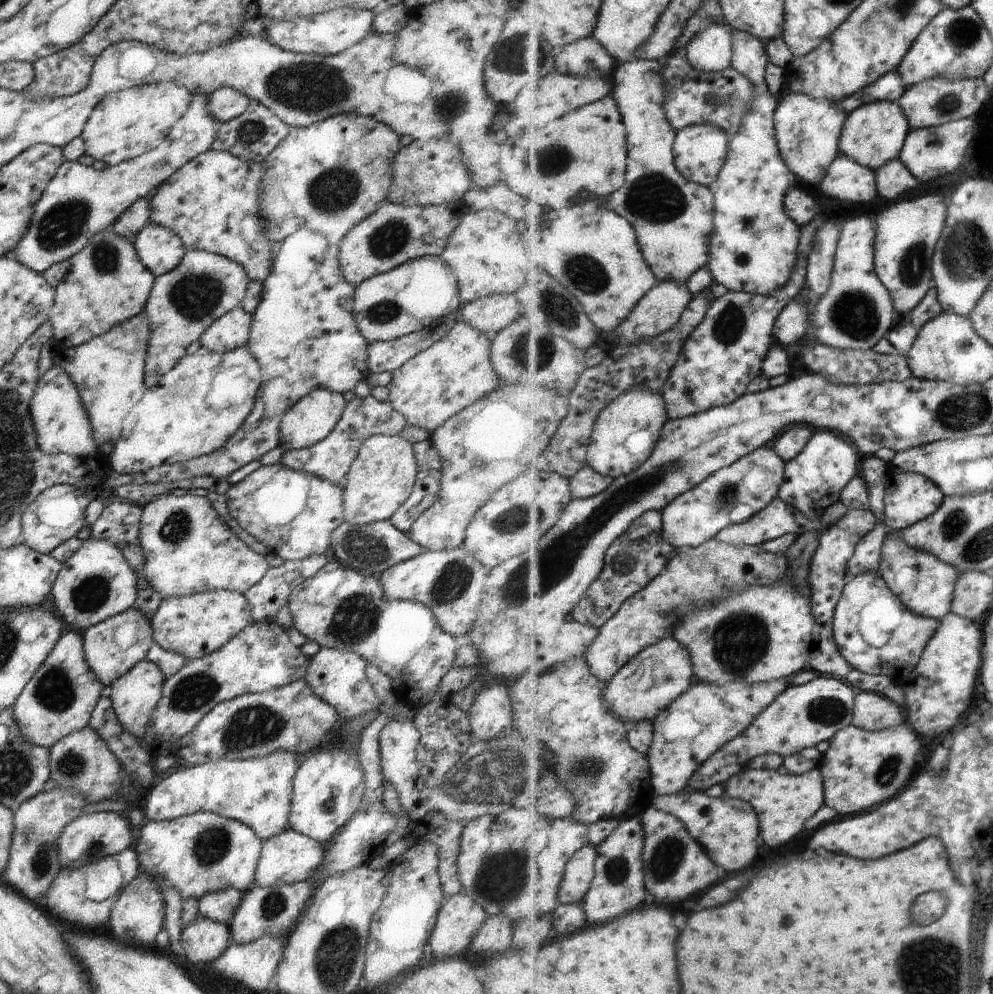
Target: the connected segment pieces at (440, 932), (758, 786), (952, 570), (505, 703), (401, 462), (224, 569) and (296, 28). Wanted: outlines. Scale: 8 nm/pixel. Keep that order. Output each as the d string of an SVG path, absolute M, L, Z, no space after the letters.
M464 892L445 898L428 941L436 960L464 954L487 917Z
M746 766L727 785L727 795L750 801L762 821L762 836L770 846L782 846L794 840L806 822L827 804L825 776L822 769L803 775L784 775L770 769L753 769Z
M897 532L886 539L883 548L881 574L889 582L890 588L915 613L935 619L946 618L953 612L955 591L960 580L959 570L934 553L911 547Z
M492 684L478 690L467 711L474 739L494 740L514 732L509 687Z
M376 435L366 439L346 475L344 520L351 525L362 526L389 519L410 498L417 472L413 443L399 435Z
M200 492L168 493L153 499L143 508L139 524L139 541L145 558L144 576L161 599L185 597L206 591L236 591L242 593L254 586L266 574L270 558L252 551L226 524L210 501Z
M340 7L312 17L296 17L295 19L276 20L264 15L260 16L260 14L258 16L272 44L285 51L320 56L332 56L344 52L365 39L370 33L374 33L374 17L372 11L350 7Z

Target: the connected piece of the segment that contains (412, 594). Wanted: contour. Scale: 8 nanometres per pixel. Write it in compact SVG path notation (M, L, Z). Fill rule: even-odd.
M462 547L428 551L391 566L376 576L385 595L394 600L416 601L432 611L438 626L453 637L470 632L477 619L477 606L481 603L488 568L484 568Z

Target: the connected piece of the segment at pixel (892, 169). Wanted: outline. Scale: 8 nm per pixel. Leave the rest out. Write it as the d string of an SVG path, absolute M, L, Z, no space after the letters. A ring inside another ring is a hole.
M902 159L891 160L876 173L880 194L890 200L914 195L922 182Z

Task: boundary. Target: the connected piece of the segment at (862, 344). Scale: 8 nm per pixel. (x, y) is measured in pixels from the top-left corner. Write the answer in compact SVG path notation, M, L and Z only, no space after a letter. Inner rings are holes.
M860 216L842 220L842 238L837 252L833 287L820 296L815 314L815 328L810 328L805 344L822 341L839 349L867 351L886 339L897 319L897 304L893 293L877 273L876 224L871 218Z

